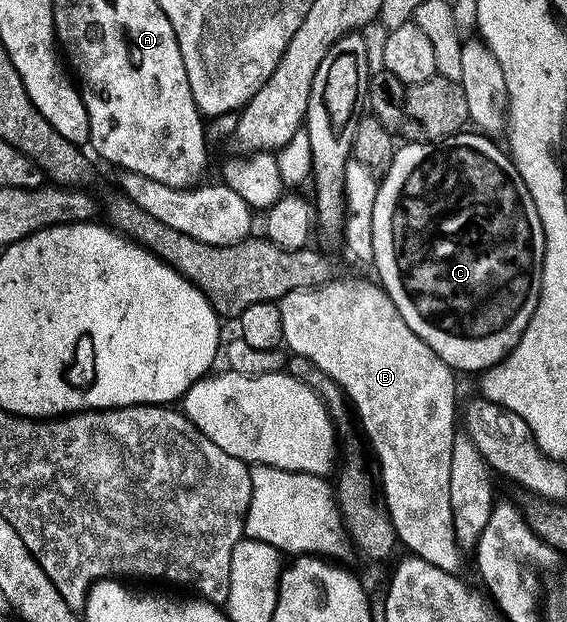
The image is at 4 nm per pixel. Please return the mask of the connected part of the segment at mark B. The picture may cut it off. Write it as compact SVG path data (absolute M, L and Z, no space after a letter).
M335 279L325 285L318 286L317 289L297 289L291 293L285 293L277 302L282 320L282 339L285 348L290 348L291 354L306 357L320 371L324 371L342 388L343 394L348 398L349 404L358 412L358 417L362 420L362 429L366 432L366 437L370 440L370 445L374 448L374 453L378 456L378 465L382 468L382 481L380 477L380 493L384 498L386 510L390 512L394 536L399 542L407 545L409 552L413 556L424 559L436 567L440 567L446 573L457 574L458 568L462 565L464 550L458 545L456 531L453 529L452 506L449 502L449 476L452 468L452 445L456 432L454 426L454 377L450 366L437 357L404 323L404 319L398 314L398 309L392 303L392 299L386 294L381 284L373 283L369 285L366 281L341 281Z

